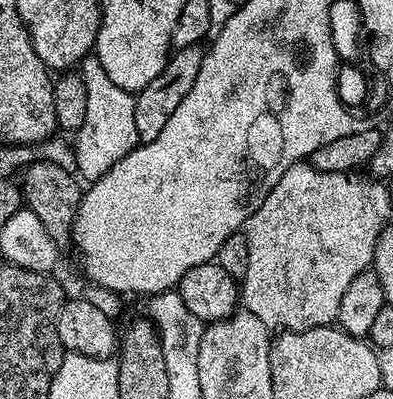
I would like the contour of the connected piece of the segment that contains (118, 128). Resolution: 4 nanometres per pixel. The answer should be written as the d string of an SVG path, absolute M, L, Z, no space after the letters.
M97 57L83 58L80 73L88 88L88 112L84 112L84 124L73 135L72 149L77 177L86 178L87 183L92 183L139 145L134 115L135 95L124 88L116 88L116 84L108 80L108 74L98 63Z

